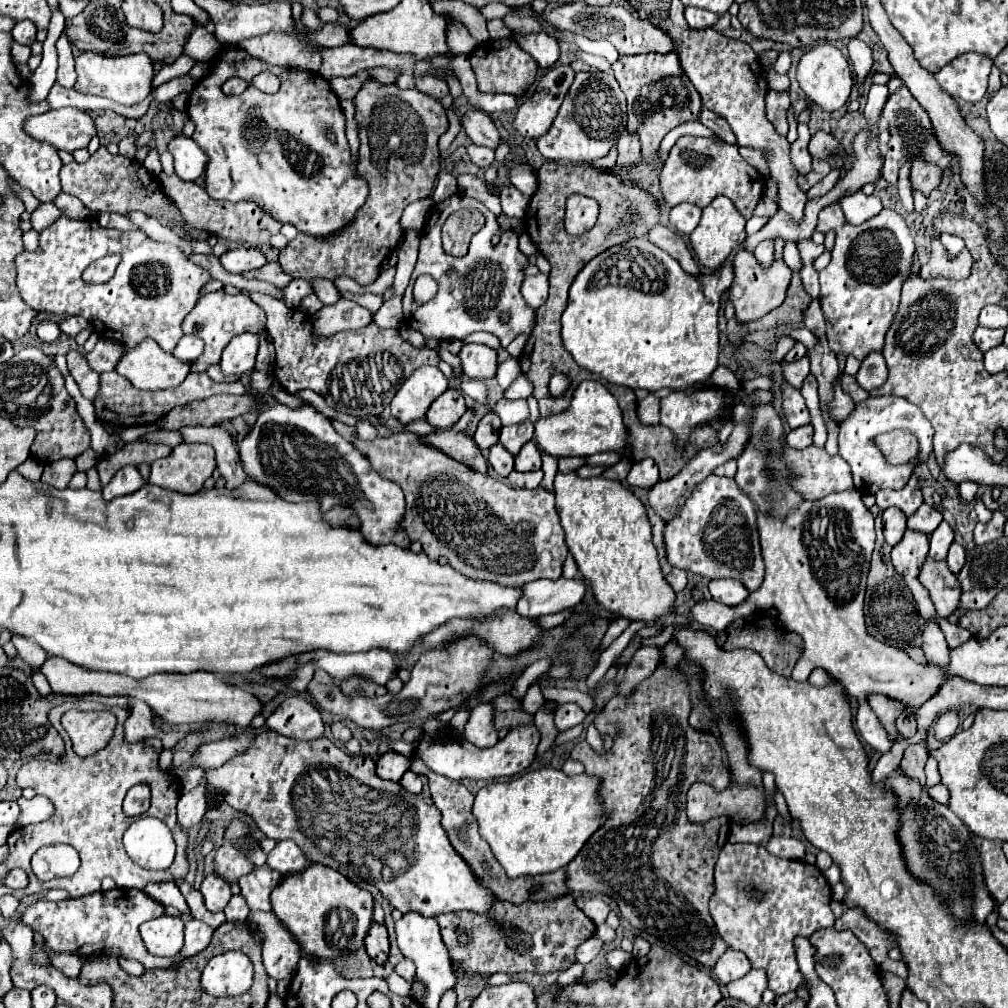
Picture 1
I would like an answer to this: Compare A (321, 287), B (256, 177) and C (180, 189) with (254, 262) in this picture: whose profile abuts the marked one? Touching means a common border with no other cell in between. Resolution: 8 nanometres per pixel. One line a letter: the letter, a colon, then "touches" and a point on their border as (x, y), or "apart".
A: apart
B: apart
C: touches (247, 245)

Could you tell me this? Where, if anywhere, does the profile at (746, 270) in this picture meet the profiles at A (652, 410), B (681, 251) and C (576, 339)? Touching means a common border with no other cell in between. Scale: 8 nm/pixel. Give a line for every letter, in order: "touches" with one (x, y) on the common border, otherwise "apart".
A: apart
B: apart
C: touches (733, 278)

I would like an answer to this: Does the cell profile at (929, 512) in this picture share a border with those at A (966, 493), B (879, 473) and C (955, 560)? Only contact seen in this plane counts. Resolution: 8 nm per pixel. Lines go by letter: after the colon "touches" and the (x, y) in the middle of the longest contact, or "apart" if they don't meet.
A: apart
B: apart
C: apart

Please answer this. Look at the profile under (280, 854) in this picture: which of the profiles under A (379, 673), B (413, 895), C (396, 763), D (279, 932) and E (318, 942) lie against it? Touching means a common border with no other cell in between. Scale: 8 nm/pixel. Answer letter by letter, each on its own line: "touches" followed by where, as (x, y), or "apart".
A: apart
B: touches (297, 845)
C: apart
D: apart
E: touches (296, 872)

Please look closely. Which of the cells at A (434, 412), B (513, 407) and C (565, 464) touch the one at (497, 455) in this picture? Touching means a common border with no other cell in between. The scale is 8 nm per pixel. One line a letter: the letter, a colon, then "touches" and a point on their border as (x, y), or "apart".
A: apart
B: apart
C: apart

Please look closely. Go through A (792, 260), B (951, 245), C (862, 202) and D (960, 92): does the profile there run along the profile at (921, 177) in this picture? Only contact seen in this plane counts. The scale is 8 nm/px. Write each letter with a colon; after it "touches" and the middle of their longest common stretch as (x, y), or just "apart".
A: apart
B: apart
C: apart
D: apart

